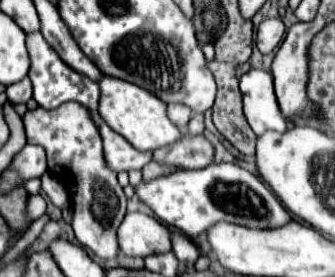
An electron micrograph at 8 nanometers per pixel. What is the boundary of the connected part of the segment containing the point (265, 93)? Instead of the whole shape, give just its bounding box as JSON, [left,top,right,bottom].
[240,69,288,137]

